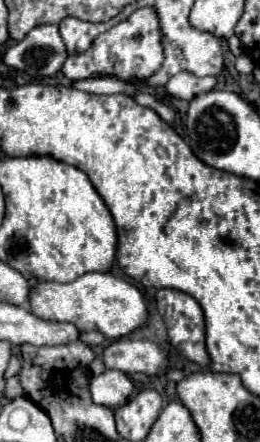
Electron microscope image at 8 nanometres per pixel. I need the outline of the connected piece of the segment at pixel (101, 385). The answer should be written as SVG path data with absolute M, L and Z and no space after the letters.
M107 369L105 373L93 375L89 379L89 391L91 391L93 403L105 405L105 407L119 407L131 395L133 383L125 373L117 369Z

